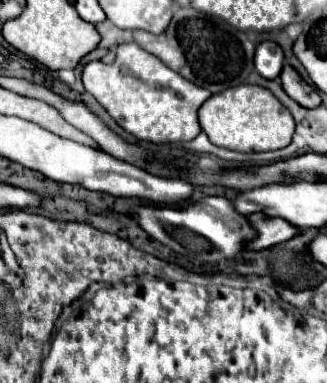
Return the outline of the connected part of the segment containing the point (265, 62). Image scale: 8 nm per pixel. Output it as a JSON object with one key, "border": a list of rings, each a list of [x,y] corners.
{"border":[[[262,42],[256,46],[254,66],[260,76],[274,80],[282,72],[284,66],[284,52],[276,42]]]}

